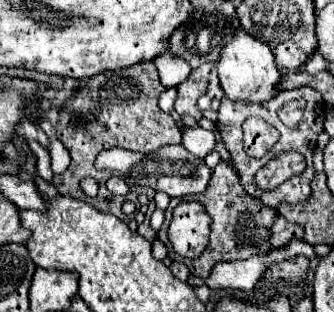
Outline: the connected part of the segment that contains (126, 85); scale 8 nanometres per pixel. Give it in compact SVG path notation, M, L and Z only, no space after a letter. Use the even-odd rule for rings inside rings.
M151 61L137 63L133 67L125 67L117 71L103 71L81 83L75 91L75 97L65 103L65 111L71 115L71 123L57 125L57 137L71 155L69 169L61 175L53 175L53 185L57 187L57 191L61 195L89 201L91 205L103 205L103 193L97 193L97 197L87 197L79 187L85 177L94 176L93 163L99 151L121 147L149 155L163 145L181 143L181 131L177 123L173 121L171 115L163 113L157 105L157 97L161 91L165 91L165 87L161 85L157 67ZM87 113L95 115L95 119L79 123L79 117Z

